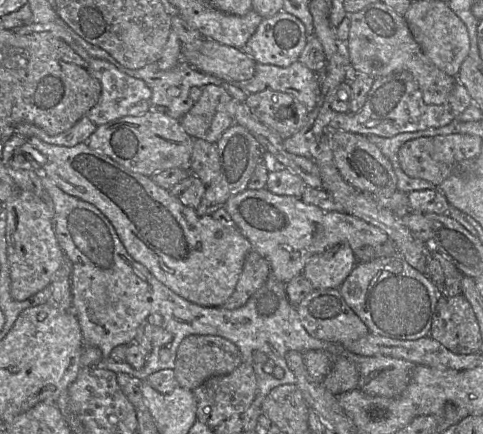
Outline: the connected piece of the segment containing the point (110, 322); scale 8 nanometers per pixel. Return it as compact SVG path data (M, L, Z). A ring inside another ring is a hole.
M42 175L42 184L53 204L56 238L71 264L72 309L81 326L84 348L98 347L103 356L108 357L96 367L146 380L156 371L174 370L177 348L185 337L194 334L214 335L234 343L241 352L242 362L253 367L257 391L261 397L258 417L263 413L262 401L272 389L296 382L294 373L286 363L286 353L290 350L302 354L308 350L325 350L333 358L347 356L357 366L358 389L369 395L394 398L407 388L415 364L389 356L354 354L340 344L310 336L299 319L296 306L288 300L286 283L279 281L271 272L265 284L239 308L229 310L195 304L176 294L144 265L135 261L125 249L111 222L98 208L67 194L48 176ZM151 315L159 315L156 318L161 318L162 325L152 324L152 350L146 355L143 368L135 369L127 361L117 362L110 359L110 352L114 347L135 342L138 327L148 321Z

